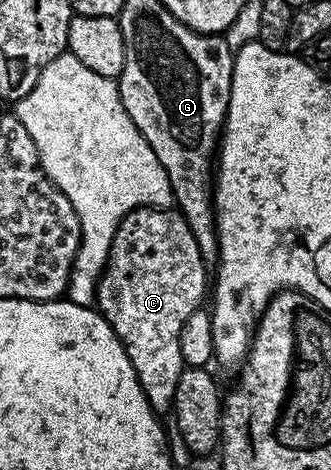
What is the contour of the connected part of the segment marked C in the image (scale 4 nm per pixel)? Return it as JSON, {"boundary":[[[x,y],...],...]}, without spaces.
{"boundary":[[[142,208],[133,210],[119,224],[111,244],[109,262],[97,285],[96,309],[111,324],[135,368],[135,376],[151,408],[158,412],[168,411],[173,405],[175,384],[179,384],[183,369],[179,336],[187,316],[199,309],[204,294],[206,297],[205,270],[207,264],[201,259],[199,244],[193,242],[191,228],[180,212],[173,208]]]}

